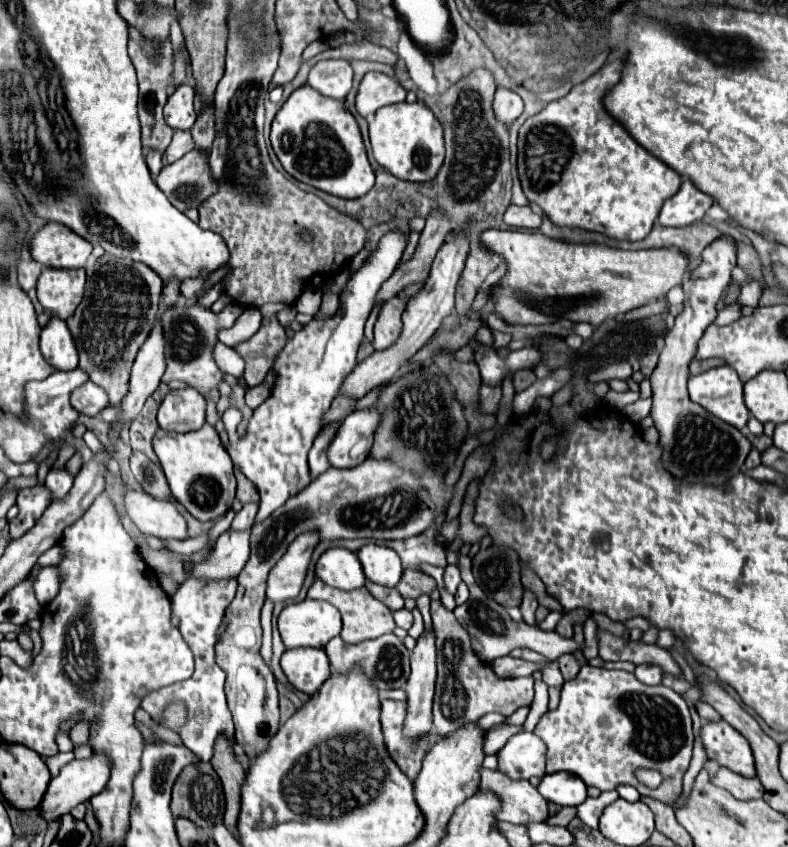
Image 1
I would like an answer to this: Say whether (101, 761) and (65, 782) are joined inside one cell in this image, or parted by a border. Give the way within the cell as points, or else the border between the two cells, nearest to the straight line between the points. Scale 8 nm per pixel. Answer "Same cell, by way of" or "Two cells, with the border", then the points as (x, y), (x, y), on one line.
Same cell, by way of (66, 783)

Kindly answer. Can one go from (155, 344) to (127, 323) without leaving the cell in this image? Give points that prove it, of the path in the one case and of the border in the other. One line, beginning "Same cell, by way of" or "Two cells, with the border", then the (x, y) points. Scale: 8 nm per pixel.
Two cells, with the border (118, 408), (129, 393), (129, 380), (135, 358), (141, 346), (149, 337), (156, 321), (159, 319)

